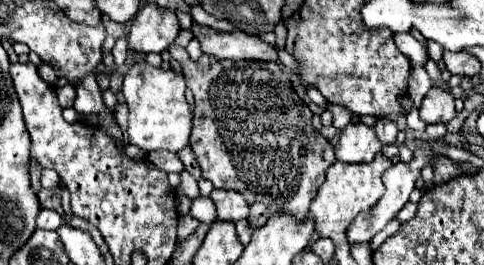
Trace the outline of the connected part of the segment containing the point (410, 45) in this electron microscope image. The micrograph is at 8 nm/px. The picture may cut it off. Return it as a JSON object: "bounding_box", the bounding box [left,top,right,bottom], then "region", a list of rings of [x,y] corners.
{"bounding_box":[394,33,428,67],"region":[[[396,33],[394,41],[396,41],[396,47],[412,61],[412,65],[424,67],[424,63],[428,61],[428,51],[420,41],[416,41],[410,33]]]}

